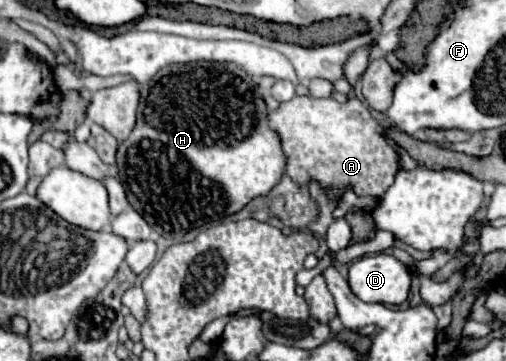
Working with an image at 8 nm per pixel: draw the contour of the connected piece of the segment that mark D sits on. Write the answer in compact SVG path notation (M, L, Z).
M373 254L373 256L363 256L355 262L349 264L349 286L355 292L357 298L361 298L363 302L379 302L379 304L389 304L389 306L399 306L409 298L411 292L411 280L413 280L413 272L399 262L397 258L393 258L391 254Z

